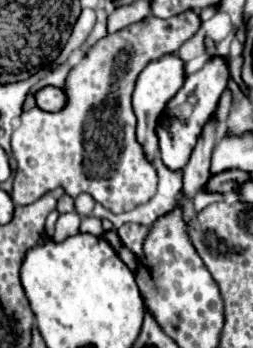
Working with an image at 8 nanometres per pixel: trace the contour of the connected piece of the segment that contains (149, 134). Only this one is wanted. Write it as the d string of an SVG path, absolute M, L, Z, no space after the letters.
M168 54L162 56L160 60L156 60L154 64L150 62L142 74L138 76L136 82L136 90L134 90L134 112L138 118L138 142L142 144L142 148L146 150L148 160L158 168L162 164L162 158L158 156L158 136L156 136L156 128L158 128L158 120L162 118L162 112L166 110L166 104L170 102L170 98L176 96L176 92L182 88L186 80L186 72L184 72L184 62L176 56L176 54Z

